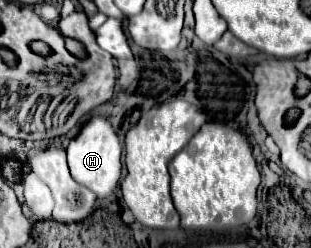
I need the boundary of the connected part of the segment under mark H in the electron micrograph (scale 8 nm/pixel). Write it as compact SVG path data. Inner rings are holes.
M91 117L89 123L81 129L81 133L67 147L67 161L69 161L71 177L79 185L91 189L97 195L97 199L105 199L113 195L113 191L117 189L119 179L121 179L121 169L123 169L121 157L123 157L121 141L105 117Z

